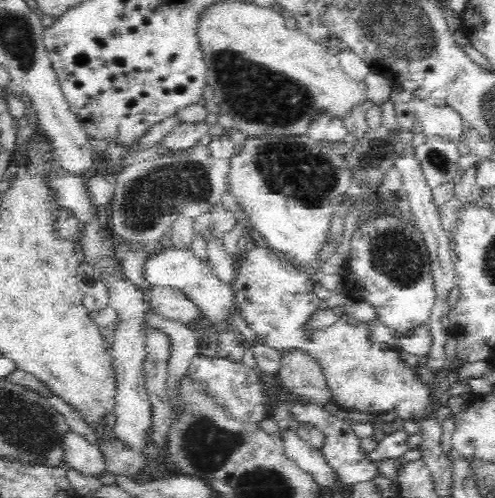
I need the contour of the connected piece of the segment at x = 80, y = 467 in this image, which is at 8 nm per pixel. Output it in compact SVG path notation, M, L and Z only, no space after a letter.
M72 433L66 437L65 447L68 470L74 470L80 478L90 480L100 480L102 475L106 475L106 459L98 446L90 445L84 437Z

